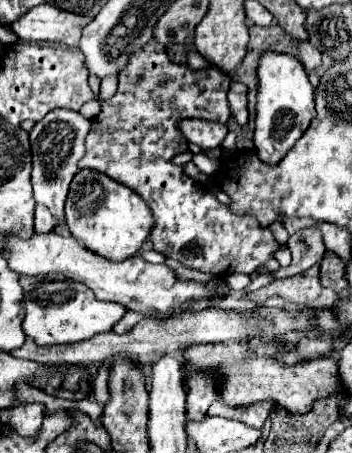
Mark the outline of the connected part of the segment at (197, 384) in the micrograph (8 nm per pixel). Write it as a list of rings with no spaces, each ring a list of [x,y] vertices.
[[[192,372],[188,380],[188,396],[186,396],[186,420],[202,420],[206,416],[208,406],[216,400],[214,390],[214,374],[210,372]]]

